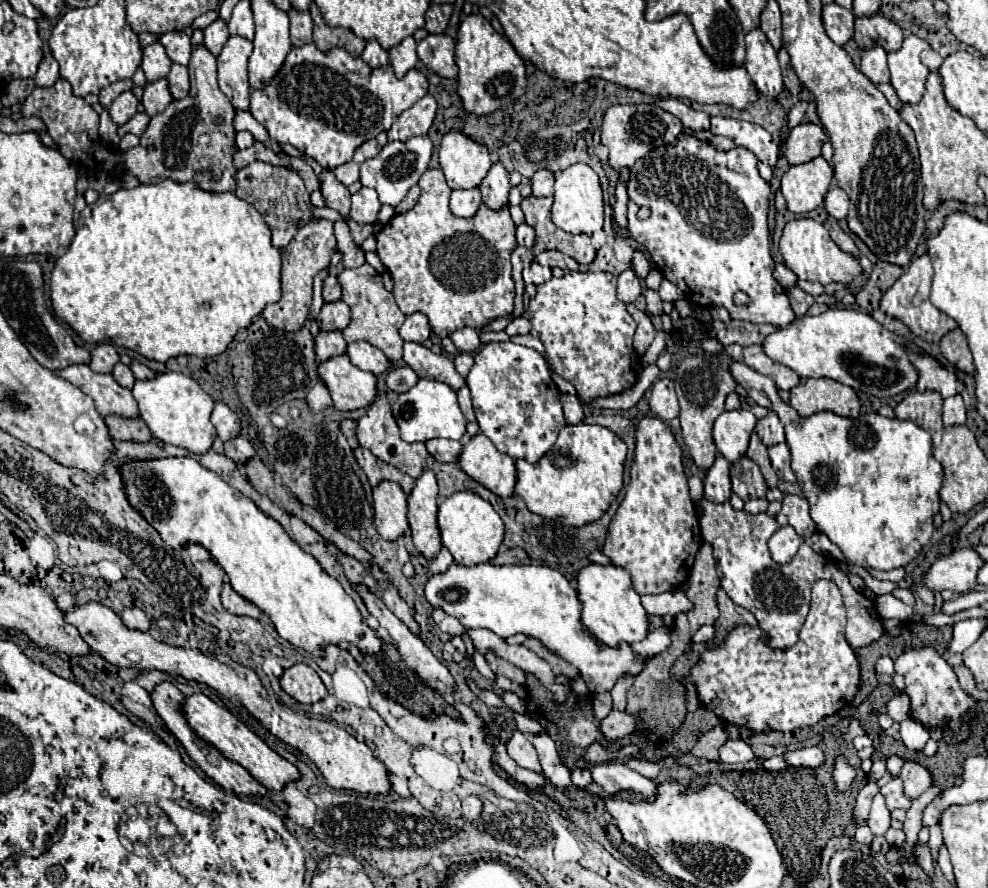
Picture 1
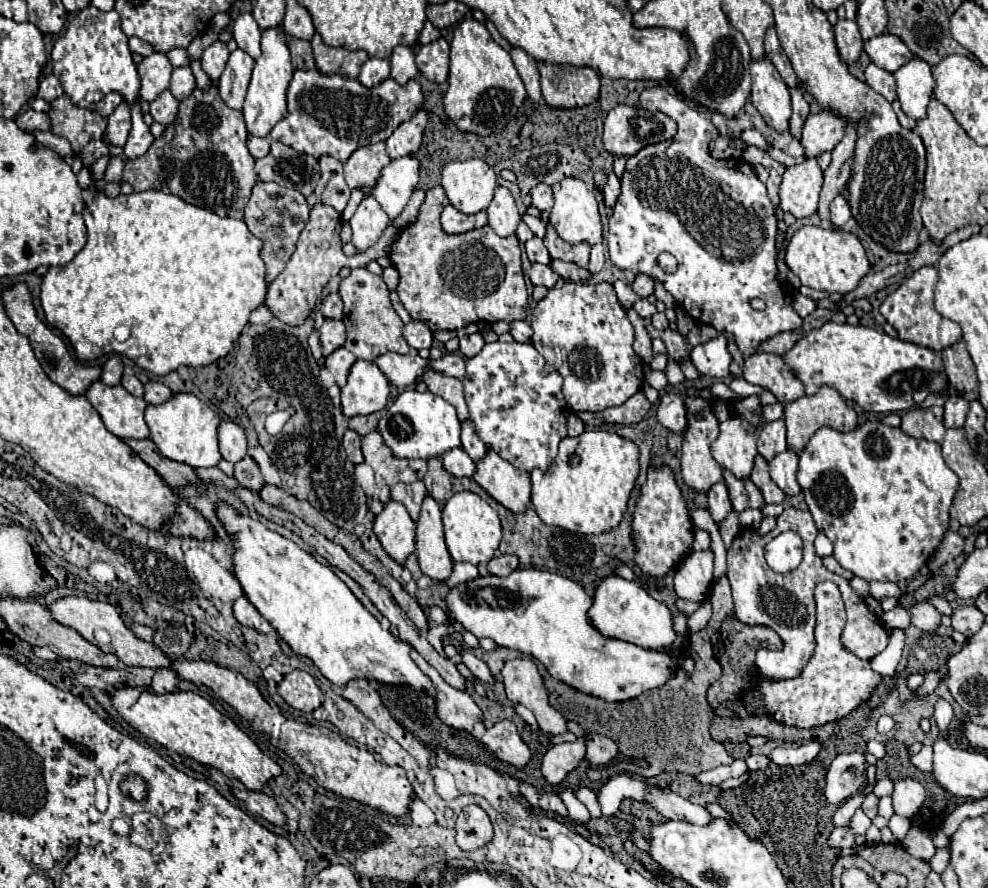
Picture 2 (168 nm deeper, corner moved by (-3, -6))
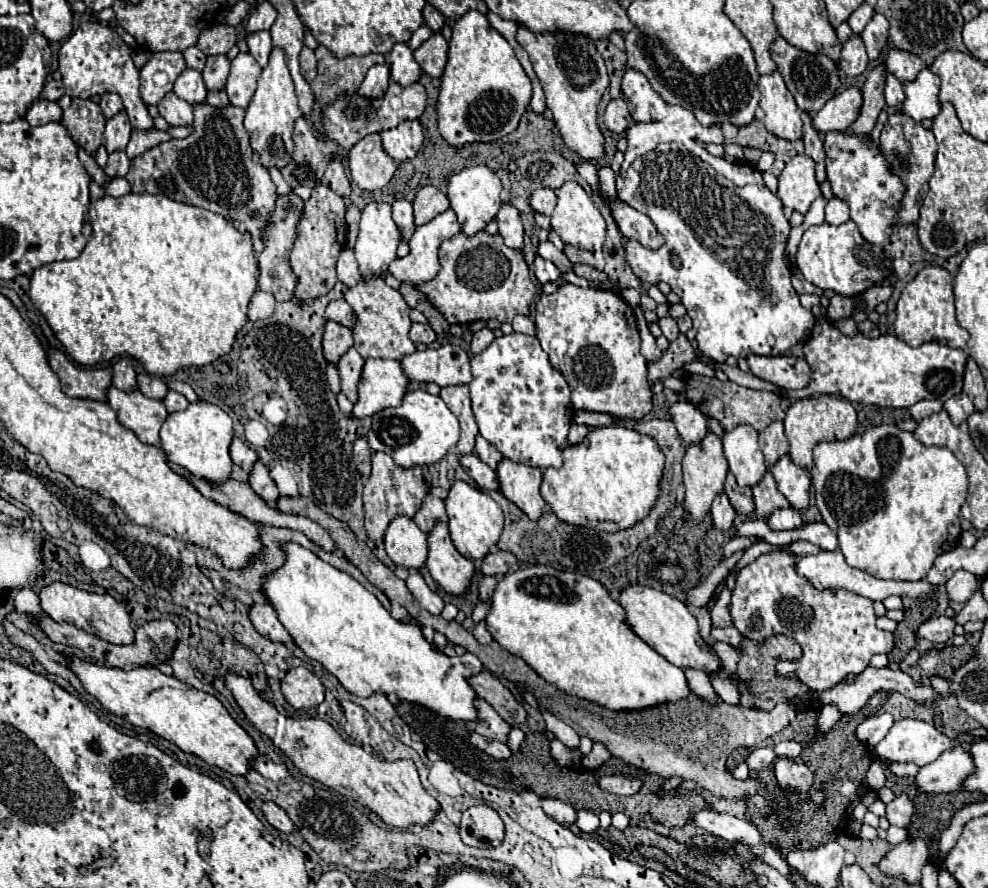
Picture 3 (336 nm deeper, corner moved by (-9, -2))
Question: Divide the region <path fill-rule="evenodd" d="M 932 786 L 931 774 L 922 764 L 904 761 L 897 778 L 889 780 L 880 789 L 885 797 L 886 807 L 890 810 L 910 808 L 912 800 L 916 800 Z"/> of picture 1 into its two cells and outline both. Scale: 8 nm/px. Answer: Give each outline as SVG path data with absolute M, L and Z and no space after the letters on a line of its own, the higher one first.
M904 761L898 778L902 781L902 792L911 801L919 798L932 786L931 774L918 762Z
M900 778L889 780L885 786L880 789L880 793L885 797L886 807L890 810L904 809L907 811L911 806L911 799L902 792L902 781Z

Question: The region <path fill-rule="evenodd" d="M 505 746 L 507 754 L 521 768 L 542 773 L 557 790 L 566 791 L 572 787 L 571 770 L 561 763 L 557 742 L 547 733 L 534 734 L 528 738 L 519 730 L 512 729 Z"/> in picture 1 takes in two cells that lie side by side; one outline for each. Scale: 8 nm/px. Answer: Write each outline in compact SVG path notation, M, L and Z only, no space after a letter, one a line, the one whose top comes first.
M512 729L505 741L506 751L510 758L521 768L526 768L532 772L542 773L539 758L530 739L525 737L522 732Z
M547 733L534 734L529 739L537 752L542 775L546 781L550 782L557 790L566 791L572 787L571 770L561 763L557 742L552 740Z

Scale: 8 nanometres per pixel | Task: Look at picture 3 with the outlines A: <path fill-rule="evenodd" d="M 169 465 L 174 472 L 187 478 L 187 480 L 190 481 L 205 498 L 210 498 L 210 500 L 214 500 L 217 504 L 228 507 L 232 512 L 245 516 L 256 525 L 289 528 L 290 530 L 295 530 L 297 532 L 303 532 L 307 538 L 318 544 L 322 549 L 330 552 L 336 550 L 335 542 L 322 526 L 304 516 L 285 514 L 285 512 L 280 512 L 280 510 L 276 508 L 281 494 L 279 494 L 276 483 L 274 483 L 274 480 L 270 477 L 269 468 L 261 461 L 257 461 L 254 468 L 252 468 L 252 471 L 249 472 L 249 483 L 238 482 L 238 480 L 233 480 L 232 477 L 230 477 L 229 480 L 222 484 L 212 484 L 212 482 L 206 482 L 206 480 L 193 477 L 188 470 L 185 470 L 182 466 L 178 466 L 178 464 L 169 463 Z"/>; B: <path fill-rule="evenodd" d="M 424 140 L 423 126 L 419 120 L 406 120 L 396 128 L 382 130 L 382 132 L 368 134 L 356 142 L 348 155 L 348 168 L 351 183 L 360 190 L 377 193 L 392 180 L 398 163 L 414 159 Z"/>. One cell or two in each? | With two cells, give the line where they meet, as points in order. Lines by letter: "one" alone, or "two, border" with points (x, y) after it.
A: two, border (249, 483), (270, 506), (275, 507)
B: two, border (379, 133), (381, 147), (397, 163)

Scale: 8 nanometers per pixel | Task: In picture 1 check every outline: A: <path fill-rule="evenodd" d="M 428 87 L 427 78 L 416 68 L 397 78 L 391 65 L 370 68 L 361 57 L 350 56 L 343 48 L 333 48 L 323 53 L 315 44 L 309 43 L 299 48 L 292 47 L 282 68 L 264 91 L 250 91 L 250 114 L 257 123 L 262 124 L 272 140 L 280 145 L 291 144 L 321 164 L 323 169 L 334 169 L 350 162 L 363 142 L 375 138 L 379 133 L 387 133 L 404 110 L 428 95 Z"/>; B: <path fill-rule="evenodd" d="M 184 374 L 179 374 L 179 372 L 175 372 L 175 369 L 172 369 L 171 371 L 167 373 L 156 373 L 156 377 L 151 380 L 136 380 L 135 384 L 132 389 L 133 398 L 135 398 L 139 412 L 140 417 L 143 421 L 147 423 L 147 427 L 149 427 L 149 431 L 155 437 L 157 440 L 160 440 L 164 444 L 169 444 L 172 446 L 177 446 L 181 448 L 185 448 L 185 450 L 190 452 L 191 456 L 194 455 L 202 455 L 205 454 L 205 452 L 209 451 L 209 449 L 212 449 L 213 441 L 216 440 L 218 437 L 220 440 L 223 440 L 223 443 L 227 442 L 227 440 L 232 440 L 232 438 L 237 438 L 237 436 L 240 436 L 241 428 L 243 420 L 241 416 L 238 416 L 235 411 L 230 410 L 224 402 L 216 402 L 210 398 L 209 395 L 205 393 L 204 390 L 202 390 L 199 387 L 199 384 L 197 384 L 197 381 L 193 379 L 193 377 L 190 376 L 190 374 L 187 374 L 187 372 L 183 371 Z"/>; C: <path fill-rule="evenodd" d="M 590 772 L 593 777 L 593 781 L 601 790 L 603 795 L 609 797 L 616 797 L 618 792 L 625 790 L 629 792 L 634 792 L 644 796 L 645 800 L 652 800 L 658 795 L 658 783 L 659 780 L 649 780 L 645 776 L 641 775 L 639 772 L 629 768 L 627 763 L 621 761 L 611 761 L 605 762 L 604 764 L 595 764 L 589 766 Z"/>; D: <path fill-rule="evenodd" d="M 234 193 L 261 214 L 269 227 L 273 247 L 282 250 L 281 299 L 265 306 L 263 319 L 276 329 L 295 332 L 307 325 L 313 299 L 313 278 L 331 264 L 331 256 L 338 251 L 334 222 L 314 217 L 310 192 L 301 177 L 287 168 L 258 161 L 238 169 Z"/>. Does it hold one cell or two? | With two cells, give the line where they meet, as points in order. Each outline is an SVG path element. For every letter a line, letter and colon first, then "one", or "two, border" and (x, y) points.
A: one
B: two, border (216, 403), (209, 418), (218, 436)
C: one
D: two, border (313, 216), (290, 240), (284, 251)

